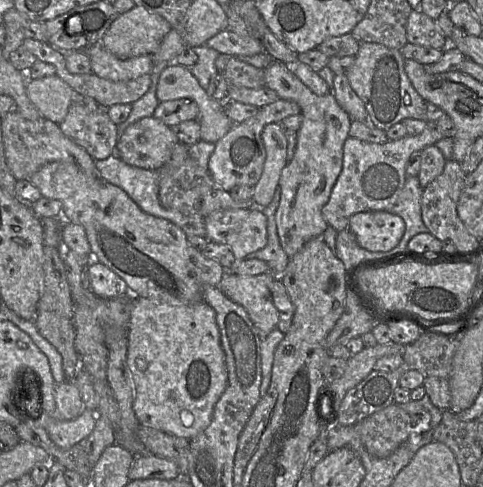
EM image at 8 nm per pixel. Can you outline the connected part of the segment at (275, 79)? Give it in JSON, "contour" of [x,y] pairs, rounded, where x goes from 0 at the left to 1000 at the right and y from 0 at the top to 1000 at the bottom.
{"contour":[[[565,127],[547,142],[547,152],[549,179],[571,189],[578,201],[613,211],[621,220],[625,238],[623,259],[613,273],[609,318],[586,345],[578,368],[580,413],[569,437],[580,503],[596,528],[602,530],[631,499],[646,489],[665,485],[679,468],[679,460],[667,444],[667,427],[681,411],[687,386],[708,349],[710,298],[723,281],[727,244],[704,220],[687,189],[671,197],[650,193],[594,142],[590,131]]]}

